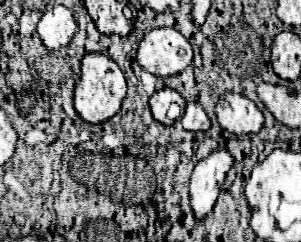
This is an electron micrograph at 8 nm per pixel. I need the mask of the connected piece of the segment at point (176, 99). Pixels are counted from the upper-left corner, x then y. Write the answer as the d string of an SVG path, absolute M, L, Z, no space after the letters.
M160 89L160 91L156 91L150 97L150 109L152 109L154 119L160 121L160 123L164 123L164 125L174 125L174 121L166 115L168 113L168 107L172 103L176 103L182 111L186 107L186 101L184 101L184 97L178 91L174 91L174 89Z

